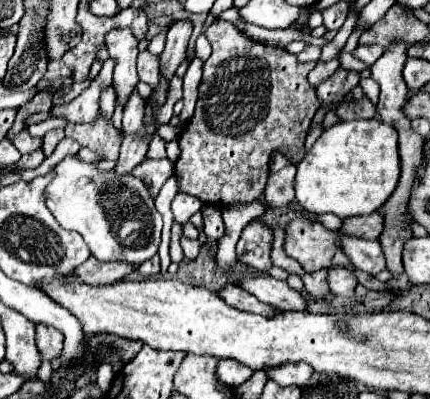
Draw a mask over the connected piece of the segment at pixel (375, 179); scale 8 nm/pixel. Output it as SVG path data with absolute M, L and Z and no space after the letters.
M382 120L338 122L322 132L312 150L302 158L296 172L296 200L312 214L332 212L338 218L372 214L396 190L400 178L398 134Z

